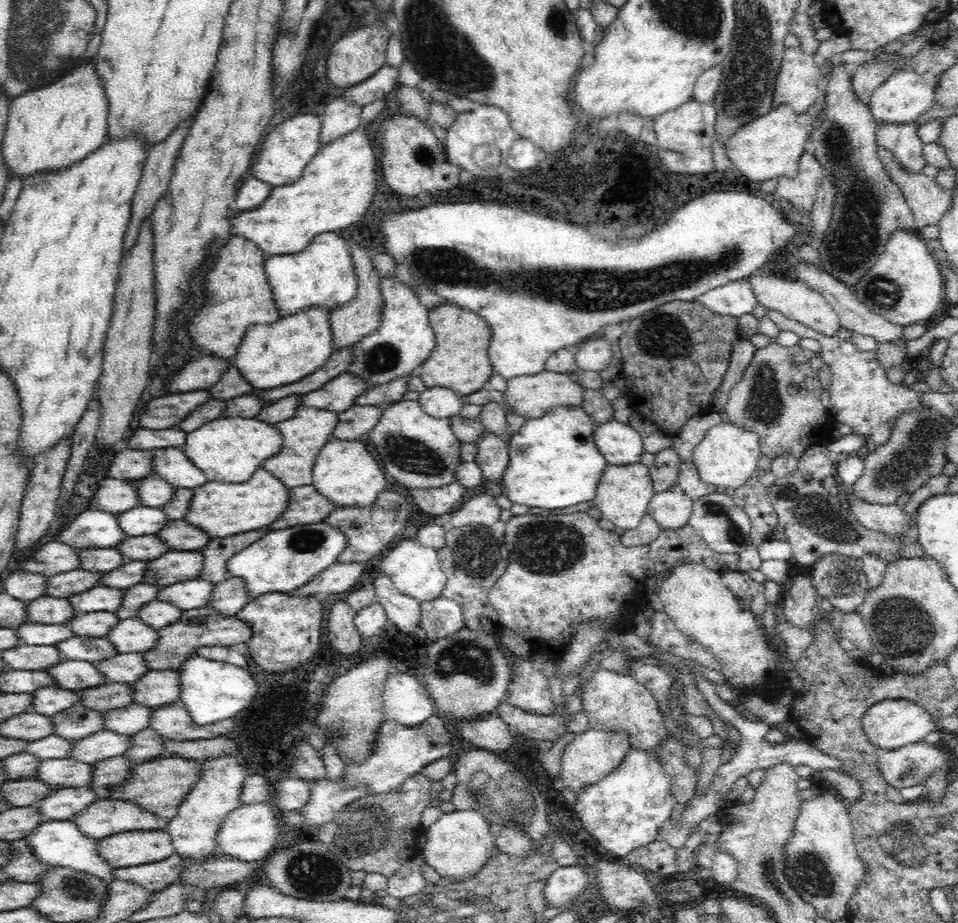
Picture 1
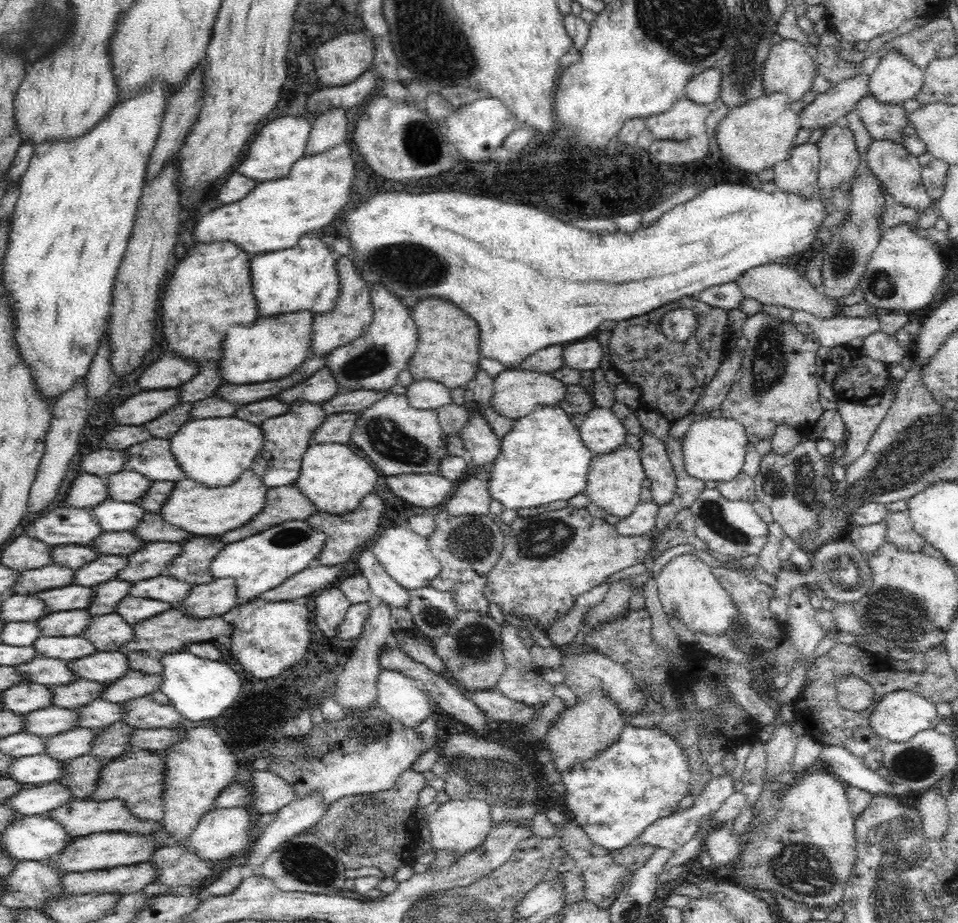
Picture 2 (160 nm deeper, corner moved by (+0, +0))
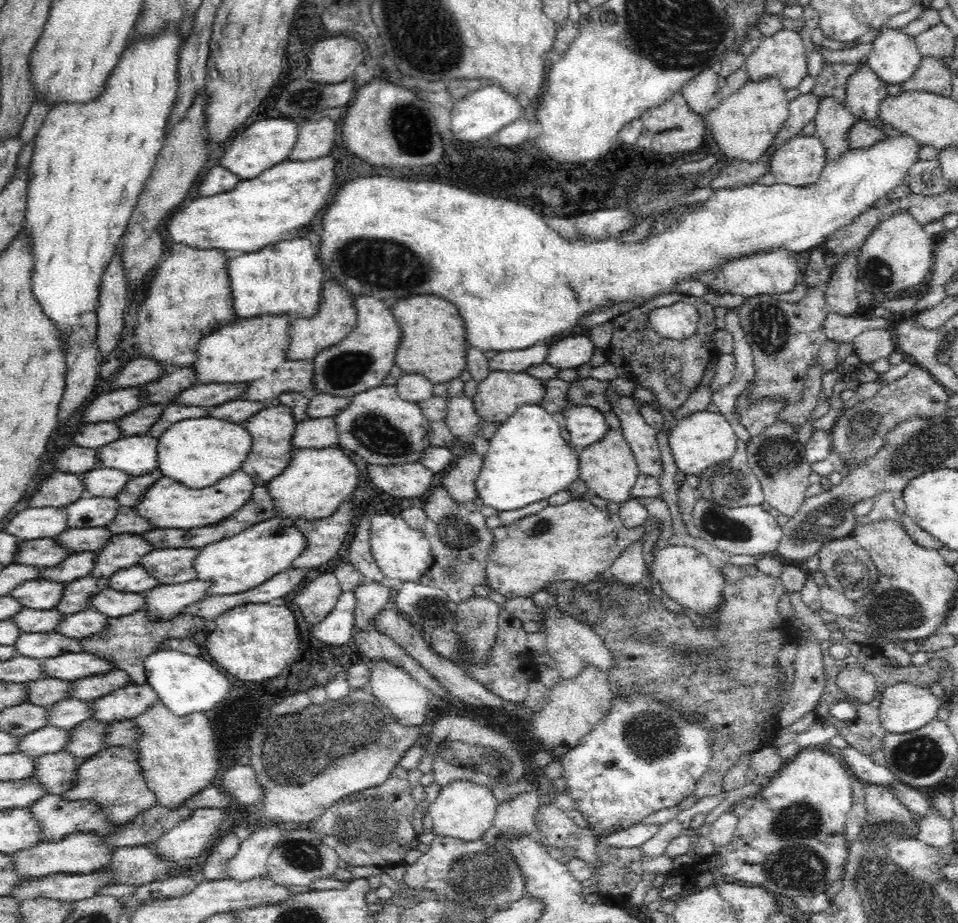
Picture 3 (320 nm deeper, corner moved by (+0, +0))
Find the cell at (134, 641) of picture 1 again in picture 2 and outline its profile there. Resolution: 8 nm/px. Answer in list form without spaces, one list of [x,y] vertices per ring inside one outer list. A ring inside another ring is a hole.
[[[110,613],[92,617],[79,635],[89,640],[98,651],[114,652],[131,641],[134,633],[131,625],[119,614]]]

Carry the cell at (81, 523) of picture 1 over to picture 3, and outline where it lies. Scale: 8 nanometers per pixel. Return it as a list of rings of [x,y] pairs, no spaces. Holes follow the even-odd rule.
[[[26,507],[1,524],[1,530],[20,540],[54,538],[68,527],[72,526],[68,526],[65,512],[54,507]]]

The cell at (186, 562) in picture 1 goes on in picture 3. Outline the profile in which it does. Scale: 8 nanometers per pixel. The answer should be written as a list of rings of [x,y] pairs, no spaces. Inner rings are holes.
[[[121,534],[112,535],[106,543],[106,546],[95,550],[92,572],[90,576],[94,578],[108,578],[112,576],[113,572],[133,567],[138,565],[141,558],[147,555],[152,549],[151,544],[148,544],[141,535]]]

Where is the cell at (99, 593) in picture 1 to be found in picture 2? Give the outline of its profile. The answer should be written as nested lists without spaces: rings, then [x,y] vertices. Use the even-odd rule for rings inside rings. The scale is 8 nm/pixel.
[[[69,584],[60,588],[51,588],[44,592],[35,592],[33,594],[41,598],[49,612],[58,612],[61,610],[82,610],[91,603],[93,590],[91,587]]]

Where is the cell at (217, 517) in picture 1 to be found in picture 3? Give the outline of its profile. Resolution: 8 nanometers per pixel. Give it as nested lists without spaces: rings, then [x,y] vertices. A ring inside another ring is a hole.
[[[242,469],[226,476],[217,484],[200,489],[188,489],[182,483],[162,475],[158,482],[154,482],[141,494],[141,499],[131,508],[147,520],[148,524],[158,528],[200,528],[216,524],[234,514],[250,500],[250,494],[254,488],[256,487],[251,476],[248,476]]]

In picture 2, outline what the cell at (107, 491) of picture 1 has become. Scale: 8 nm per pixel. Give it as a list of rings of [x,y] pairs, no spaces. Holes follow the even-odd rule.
[[[81,473],[74,478],[70,490],[60,506],[89,509],[106,499],[111,498],[104,477]]]

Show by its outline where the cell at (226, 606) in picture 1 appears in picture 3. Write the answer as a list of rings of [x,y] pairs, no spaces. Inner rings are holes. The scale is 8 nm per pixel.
[[[191,580],[180,584],[161,584],[143,592],[143,610],[152,620],[168,620],[180,615],[183,608],[206,598],[211,582]]]

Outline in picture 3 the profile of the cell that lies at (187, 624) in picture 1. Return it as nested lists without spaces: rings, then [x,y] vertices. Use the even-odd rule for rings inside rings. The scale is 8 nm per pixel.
[[[140,609],[126,616],[109,617],[107,625],[99,633],[79,639],[80,650],[111,662],[116,669],[124,671],[130,677],[130,682],[140,685],[147,682],[144,659],[160,649],[164,640],[192,638],[196,632],[204,630],[203,628],[204,618],[199,616],[180,614],[168,620],[152,620],[147,617],[145,610]]]

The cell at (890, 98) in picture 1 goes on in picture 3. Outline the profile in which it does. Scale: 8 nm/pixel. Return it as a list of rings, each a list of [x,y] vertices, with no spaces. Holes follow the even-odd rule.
[[[883,26],[871,43],[867,63],[886,86],[906,82],[923,59],[915,37],[904,33],[902,28]]]

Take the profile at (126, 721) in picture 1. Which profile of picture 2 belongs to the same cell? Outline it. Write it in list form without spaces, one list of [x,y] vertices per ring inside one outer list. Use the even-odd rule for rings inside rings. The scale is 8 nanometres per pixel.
[[[102,698],[92,700],[86,706],[80,706],[75,710],[78,713],[77,719],[80,728],[99,730],[110,726],[110,723],[123,721],[124,716],[126,716],[120,704]]]

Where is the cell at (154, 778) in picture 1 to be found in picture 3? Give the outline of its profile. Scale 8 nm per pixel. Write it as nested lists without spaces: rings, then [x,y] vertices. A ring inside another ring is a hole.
[[[108,745],[98,754],[82,760],[78,766],[78,776],[73,787],[61,794],[66,800],[90,801],[105,806],[110,823],[122,825],[134,820],[139,812],[151,809],[157,802],[156,795],[148,788],[142,778],[142,769],[138,765],[138,755],[133,746],[120,747]]]

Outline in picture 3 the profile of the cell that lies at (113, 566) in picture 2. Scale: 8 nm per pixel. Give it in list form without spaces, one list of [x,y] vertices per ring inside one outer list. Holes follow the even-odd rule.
[[[88,551],[70,553],[57,565],[44,567],[41,570],[40,578],[52,582],[67,583],[90,576],[94,557],[95,554]]]

